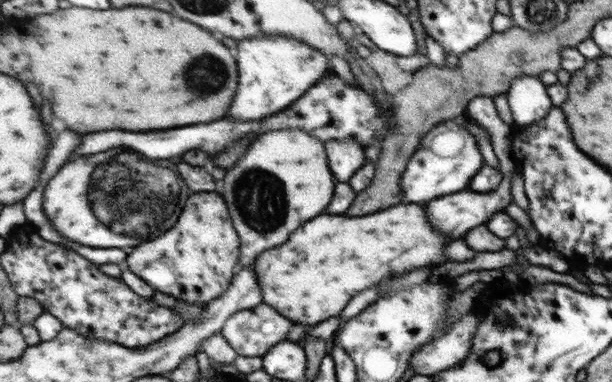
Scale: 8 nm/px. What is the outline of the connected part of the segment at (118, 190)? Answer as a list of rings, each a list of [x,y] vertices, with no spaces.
[[[113,149],[69,161],[45,187],[45,213],[63,237],[89,247],[137,247],[175,225],[173,221],[177,221],[187,197],[193,194],[182,174],[147,163],[131,153],[119,153],[119,149]]]

